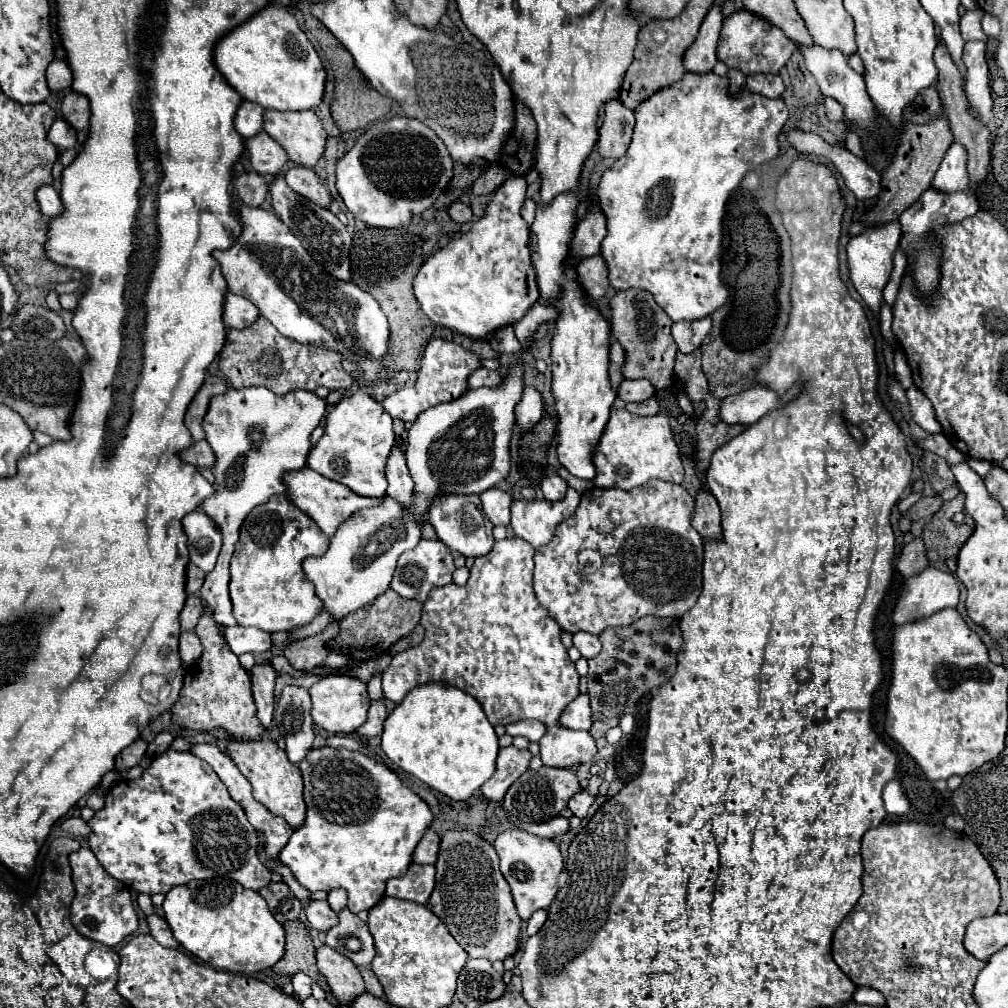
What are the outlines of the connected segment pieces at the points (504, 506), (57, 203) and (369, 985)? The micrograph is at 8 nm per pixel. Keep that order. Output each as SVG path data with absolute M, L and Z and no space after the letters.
M489 488L479 494L479 500L481 500L483 512L493 522L493 526L509 526L509 512L511 512L509 508L513 498L507 492L499 488Z
M41 186L37 190L37 202L41 208L41 216L45 218L55 218L59 216L59 212L63 212L63 204L59 198L59 192L55 190L55 186Z
M363 966L363 968L361 968L361 974L363 974L363 978L365 978L365 988L367 988L367 992L373 994L373 996L383 996L381 984L379 984L377 976L373 974L371 966Z

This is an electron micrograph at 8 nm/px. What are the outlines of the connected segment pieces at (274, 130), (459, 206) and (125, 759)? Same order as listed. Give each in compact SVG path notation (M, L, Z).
M267 110L263 130L285 148L289 160L301 166L317 166L323 158L327 132L319 116L311 110L303 112L273 112Z
M453 202L449 206L449 214L455 222L459 224L465 224L465 222L471 222L473 220L473 212L471 212L471 206L465 204L465 202Z
M137 738L131 746L127 746L127 748L117 756L115 768L117 768L117 770L127 770L127 768L137 766L137 764L141 762L145 750L147 750L147 742L141 740L141 738Z

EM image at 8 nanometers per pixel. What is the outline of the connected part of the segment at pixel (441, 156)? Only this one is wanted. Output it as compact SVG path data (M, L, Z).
M395 116L369 128L355 146L337 162L337 190L347 210L375 228L401 228L413 216L429 210L435 200L445 192L453 178L453 162L445 142L421 120Z

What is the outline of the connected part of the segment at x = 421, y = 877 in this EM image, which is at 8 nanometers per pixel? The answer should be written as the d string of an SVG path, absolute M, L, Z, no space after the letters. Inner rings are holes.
M411 864L405 876L391 878L387 882L387 894L401 900L427 904L433 886L435 886L435 866Z

